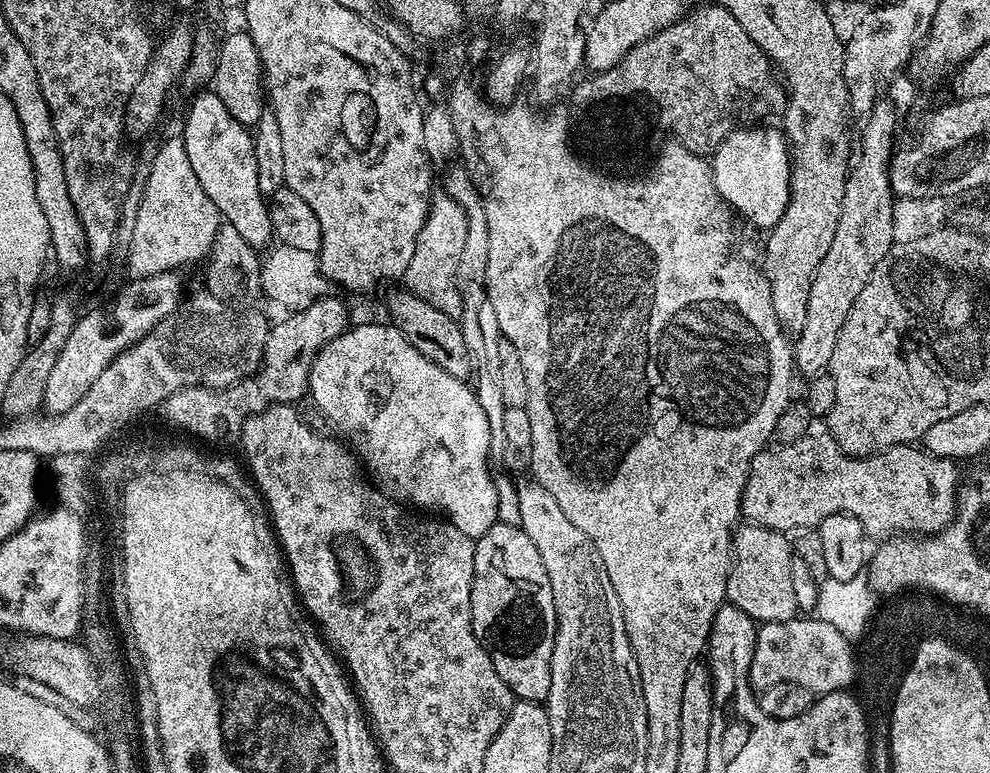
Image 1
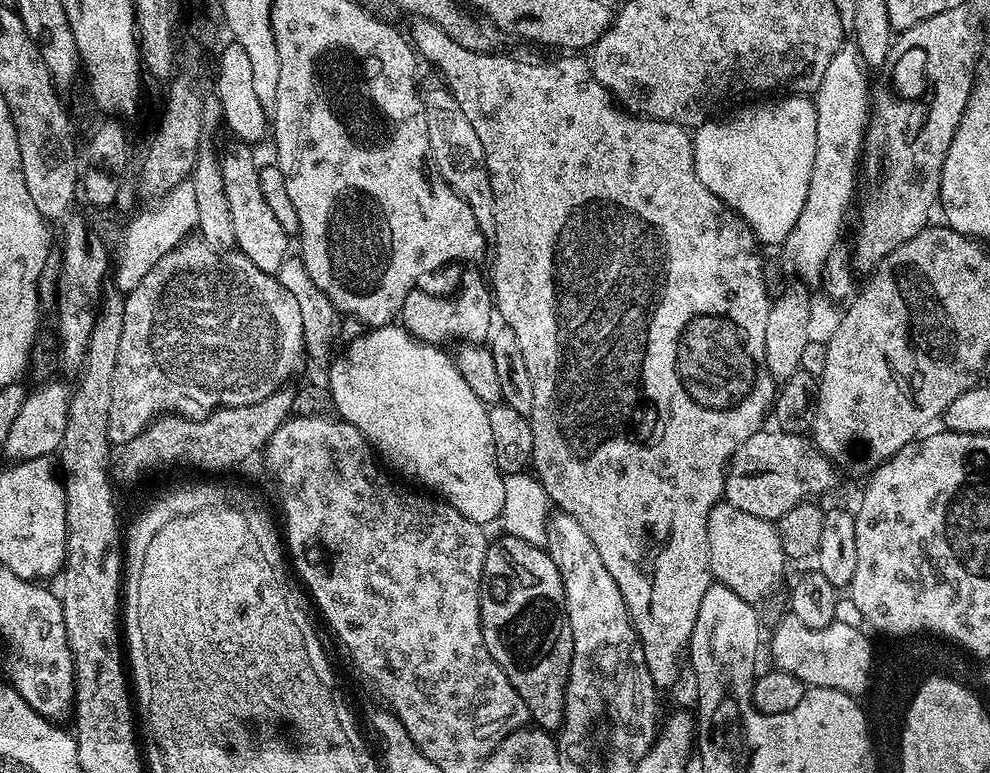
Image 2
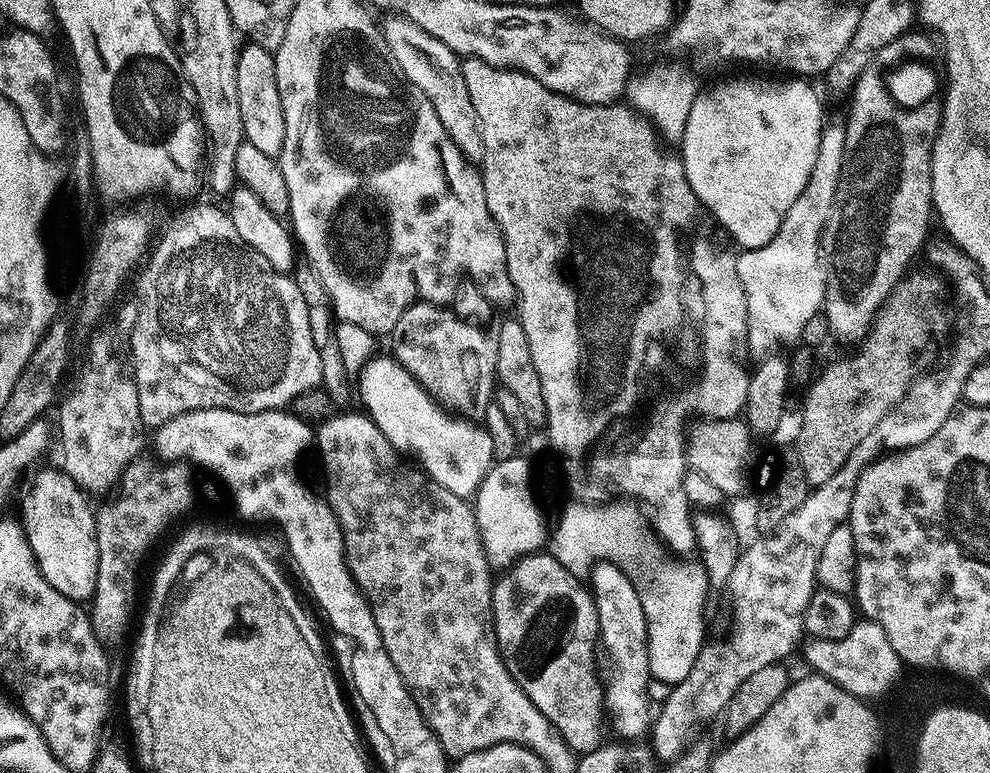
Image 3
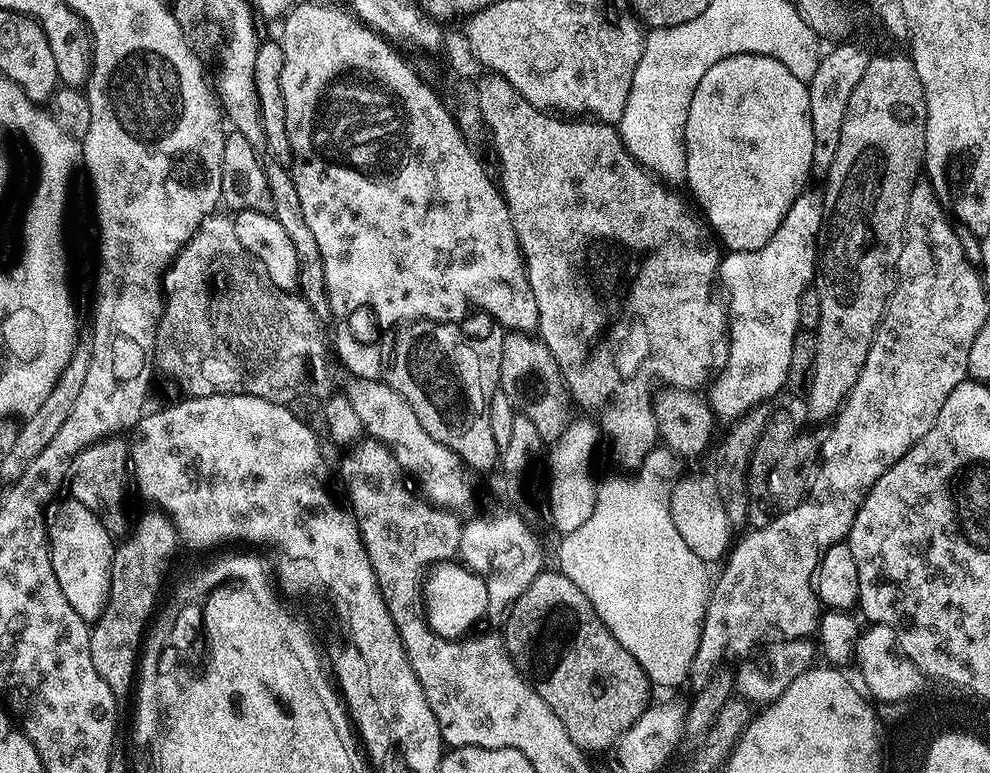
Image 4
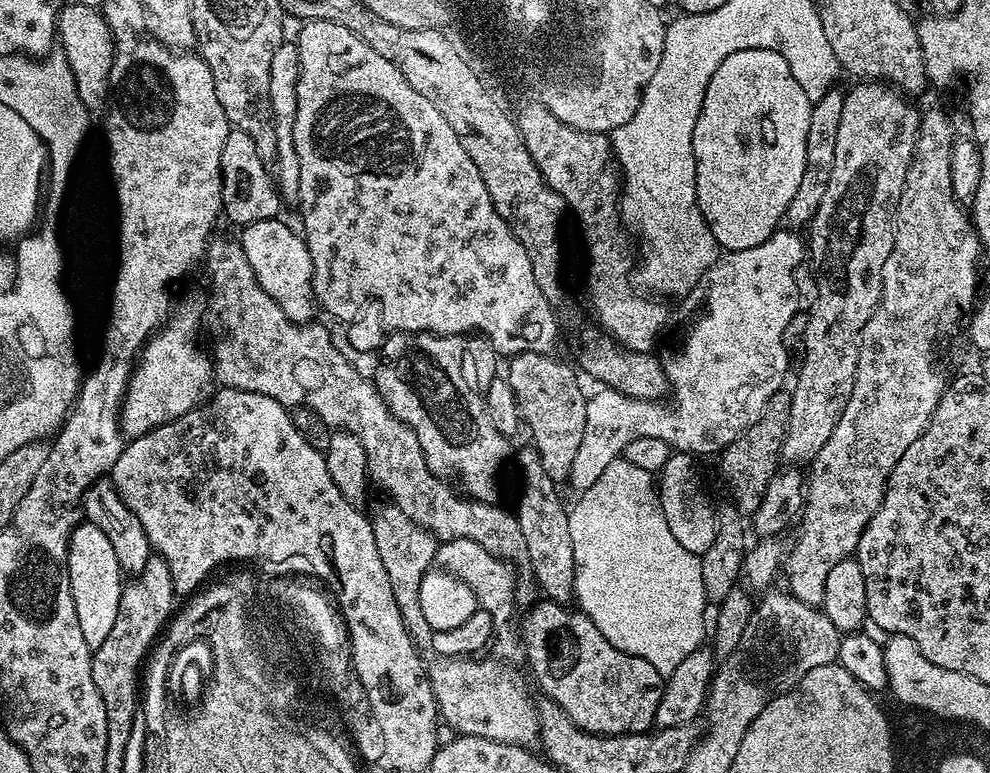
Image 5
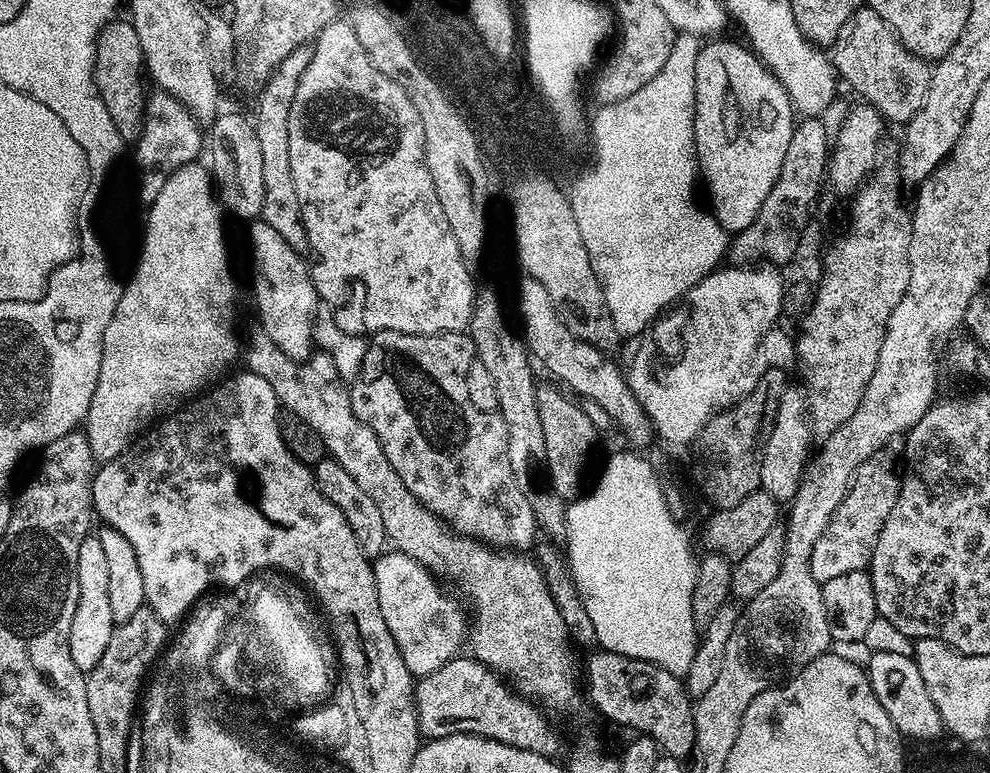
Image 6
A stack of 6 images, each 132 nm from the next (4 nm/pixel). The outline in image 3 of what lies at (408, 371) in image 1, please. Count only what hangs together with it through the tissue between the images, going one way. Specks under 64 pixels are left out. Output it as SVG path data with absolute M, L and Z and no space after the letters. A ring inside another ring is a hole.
M373 355L359 370L358 378L363 411L386 434L396 451L405 457L413 456L426 475L438 486L446 486L450 494L475 497L494 463L487 428L441 407L391 355Z

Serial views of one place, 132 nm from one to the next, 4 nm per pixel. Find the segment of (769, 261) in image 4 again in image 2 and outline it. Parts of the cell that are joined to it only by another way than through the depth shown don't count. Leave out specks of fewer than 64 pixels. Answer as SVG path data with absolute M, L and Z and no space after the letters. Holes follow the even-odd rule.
M845 46L830 58L822 86L814 94L818 138L814 170L810 170L810 190L806 194L806 206L802 206L802 214L798 214L798 222L794 222L794 230L784 240L782 251L789 266L802 279L816 285L821 283L828 259L837 251L848 203L858 196L858 169L870 119L870 80L864 77L864 72L860 53L855 47Z

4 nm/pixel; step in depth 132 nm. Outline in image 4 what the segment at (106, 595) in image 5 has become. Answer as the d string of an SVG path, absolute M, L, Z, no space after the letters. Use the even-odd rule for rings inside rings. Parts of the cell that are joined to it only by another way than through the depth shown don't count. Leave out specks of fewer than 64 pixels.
M60 498L47 505L44 525L48 528L48 549L54 566L54 578L58 578L62 594L66 594L66 602L80 612L83 620L99 620L104 609L106 589L110 586L113 541L106 538L104 528L96 517L71 498Z

